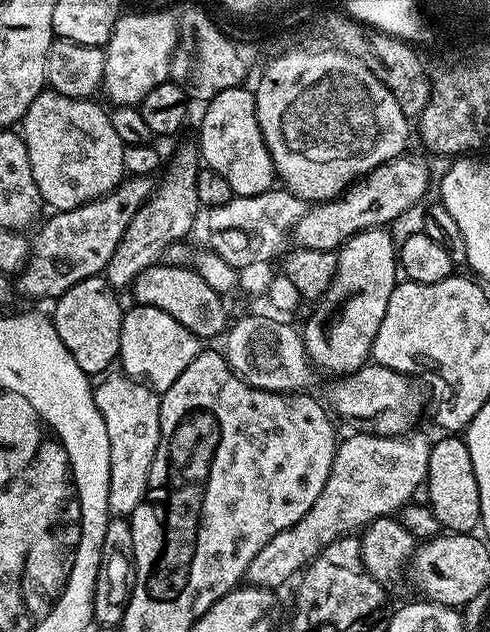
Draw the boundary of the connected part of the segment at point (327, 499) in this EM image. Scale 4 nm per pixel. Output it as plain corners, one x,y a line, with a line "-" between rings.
419,430
398,436
372,436
361,431
354,435
338,441
331,473
309,514
293,522
289,530
281,530
281,534
269,538
257,558
249,562
245,577
248,585
279,590
290,576
298,577
316,554
334,540
382,516
394,517
412,503
413,490
427,479
432,441
426,440

